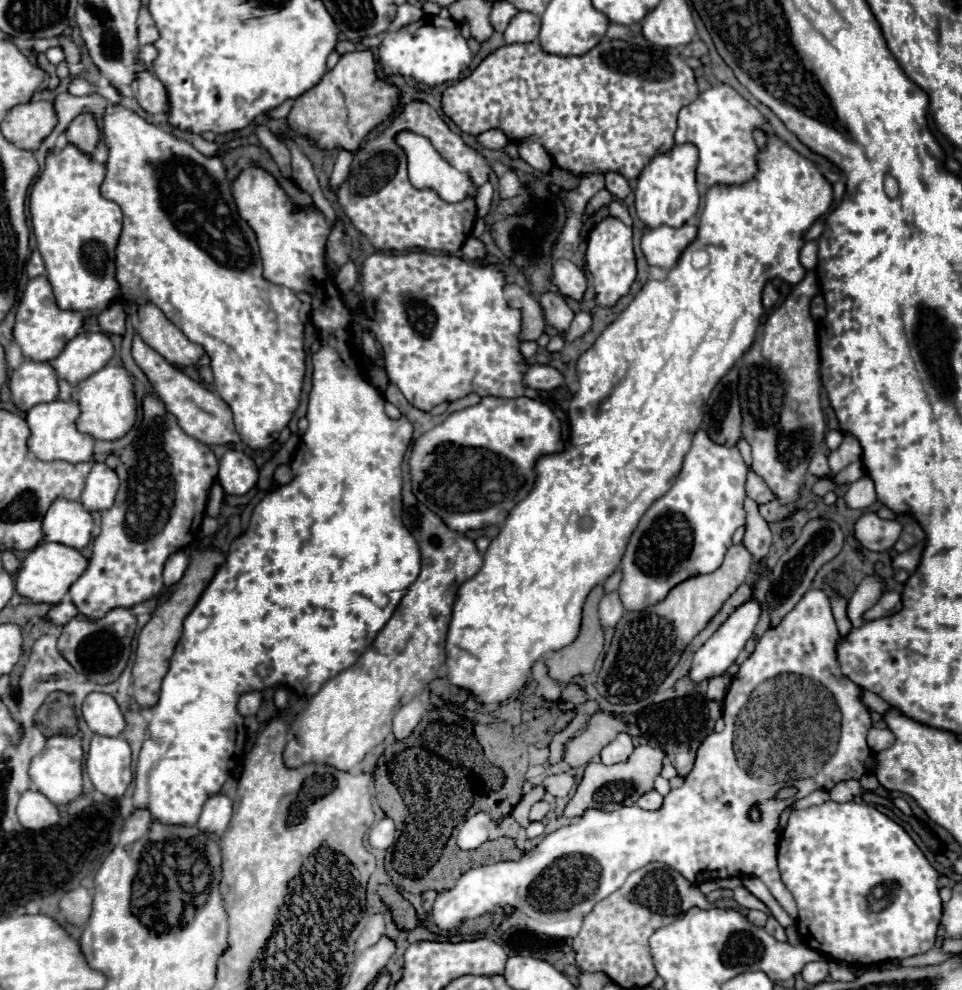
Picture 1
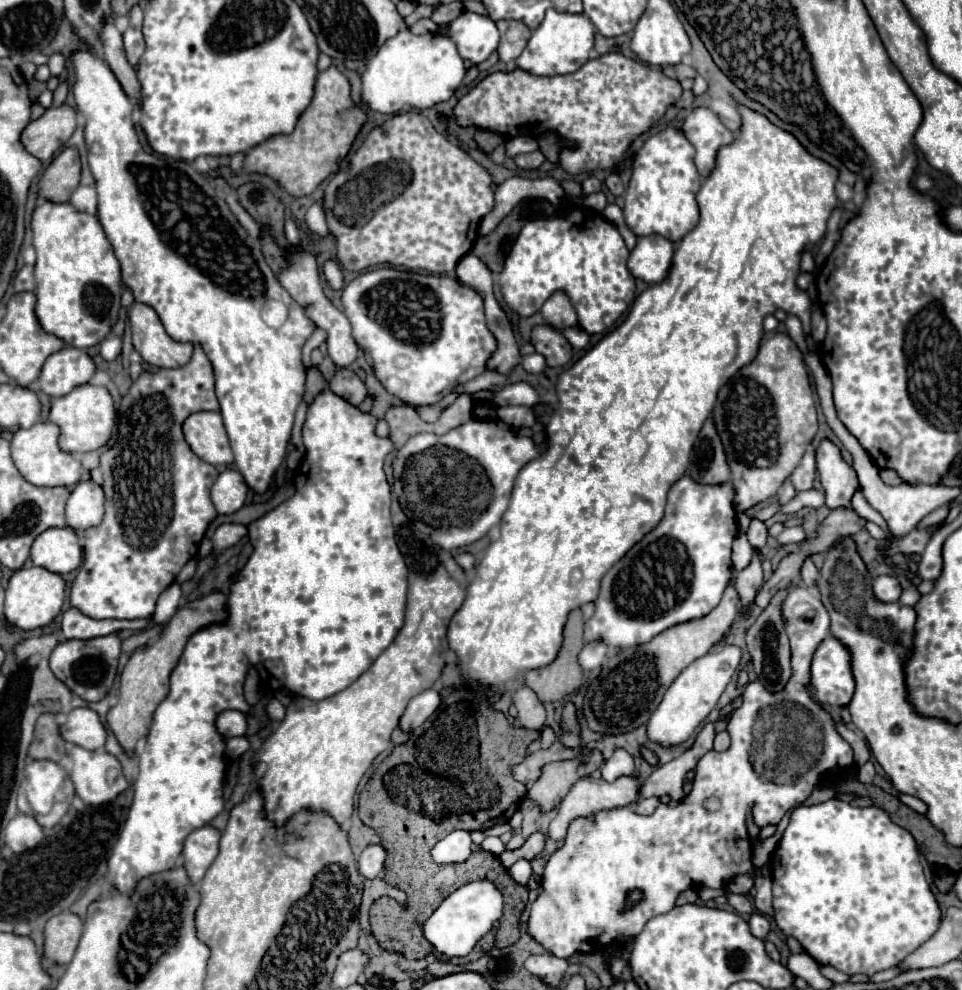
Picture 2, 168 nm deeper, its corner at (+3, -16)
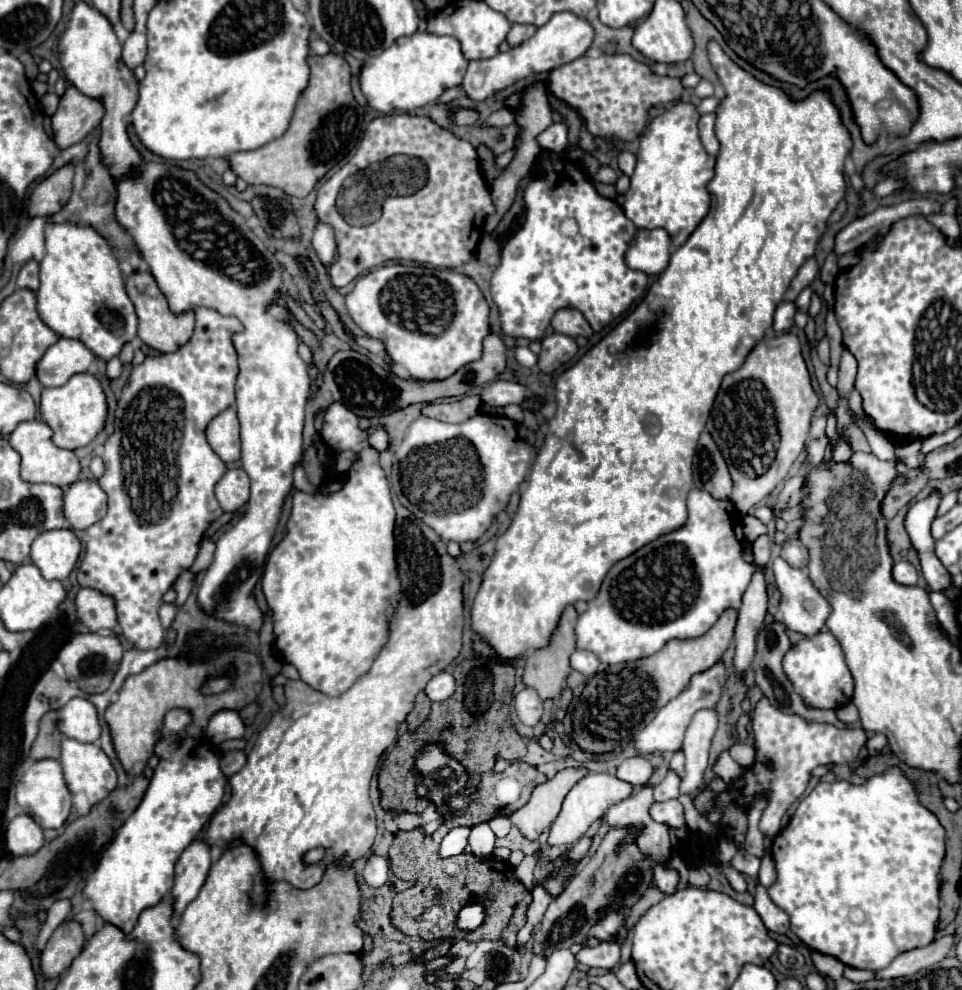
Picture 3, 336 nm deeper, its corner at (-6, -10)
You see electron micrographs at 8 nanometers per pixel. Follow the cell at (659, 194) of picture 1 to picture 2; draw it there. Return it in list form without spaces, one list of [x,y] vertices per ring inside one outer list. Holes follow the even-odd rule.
[[[664,128],[652,134],[636,152],[632,176],[624,192],[624,222],[636,236],[660,234],[670,242],[680,242],[698,224],[696,192],[702,176],[694,166],[694,148],[678,128]]]

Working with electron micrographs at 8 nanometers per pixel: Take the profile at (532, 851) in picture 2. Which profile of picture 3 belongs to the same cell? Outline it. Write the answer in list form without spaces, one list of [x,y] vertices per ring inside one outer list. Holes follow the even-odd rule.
[[[537,850],[537,852],[531,852],[531,854],[527,854],[527,856],[523,858],[521,866],[515,868],[517,878],[525,884],[527,890],[531,890],[531,884],[533,884],[533,870],[535,870],[535,866],[537,866],[537,862],[539,862],[539,856],[541,856],[539,850]]]

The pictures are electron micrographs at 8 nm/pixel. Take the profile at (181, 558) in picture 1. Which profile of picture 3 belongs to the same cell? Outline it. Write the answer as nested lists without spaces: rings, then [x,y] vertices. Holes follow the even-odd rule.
[[[161,604],[161,606],[159,606],[159,618],[161,618],[161,624],[163,624],[165,630],[171,626],[177,610],[179,610],[177,604]]]

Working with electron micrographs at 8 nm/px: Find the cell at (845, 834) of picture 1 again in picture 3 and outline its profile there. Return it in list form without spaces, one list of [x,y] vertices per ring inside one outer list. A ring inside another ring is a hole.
[[[889,768],[861,786],[845,780],[821,782],[799,802],[787,828],[773,838],[771,854],[777,864],[777,880],[767,892],[787,912],[791,930],[809,948],[835,956],[845,966],[883,970],[897,954],[927,946],[937,934],[943,838],[945,830],[939,820],[919,804],[911,782],[899,768]]]

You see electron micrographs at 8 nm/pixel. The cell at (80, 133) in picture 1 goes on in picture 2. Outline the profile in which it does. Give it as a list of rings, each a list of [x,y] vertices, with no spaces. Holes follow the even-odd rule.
[[[64,148],[44,170],[38,196],[48,202],[66,202],[80,184],[80,156],[76,148]]]

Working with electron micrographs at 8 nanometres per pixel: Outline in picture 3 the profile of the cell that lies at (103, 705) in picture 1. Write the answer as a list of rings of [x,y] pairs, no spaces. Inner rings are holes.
[[[73,698],[59,710],[59,730],[65,738],[77,742],[97,742],[101,736],[101,722],[97,708],[85,698]]]

